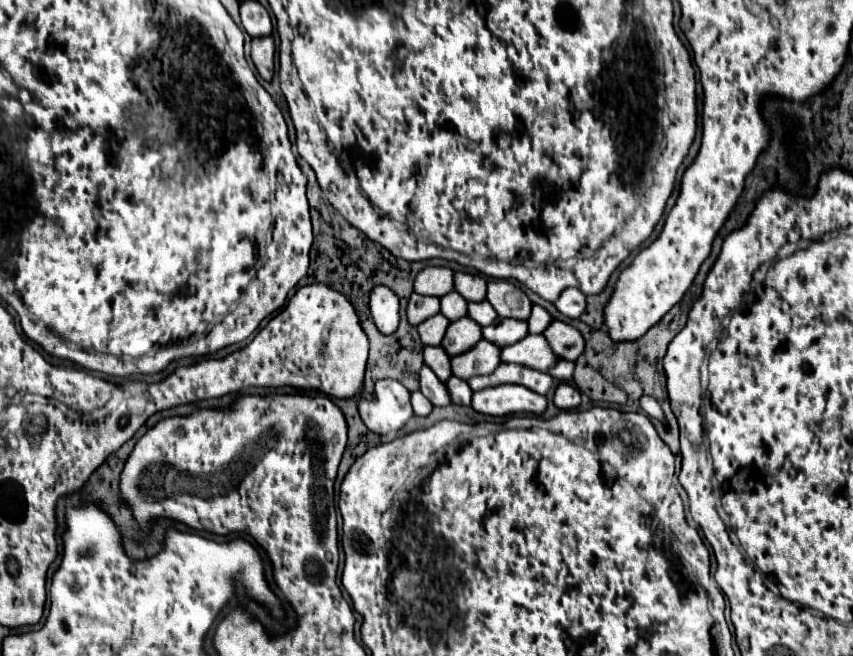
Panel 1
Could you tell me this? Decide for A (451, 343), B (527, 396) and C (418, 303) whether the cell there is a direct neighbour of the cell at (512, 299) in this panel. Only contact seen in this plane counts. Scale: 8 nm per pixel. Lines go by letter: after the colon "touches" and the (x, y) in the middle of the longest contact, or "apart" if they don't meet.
A: apart
B: apart
C: apart

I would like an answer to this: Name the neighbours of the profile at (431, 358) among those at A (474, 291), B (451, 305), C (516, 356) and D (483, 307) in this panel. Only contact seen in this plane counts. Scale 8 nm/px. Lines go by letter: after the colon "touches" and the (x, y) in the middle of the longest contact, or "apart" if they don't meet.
A: apart
B: apart
C: apart
D: apart

